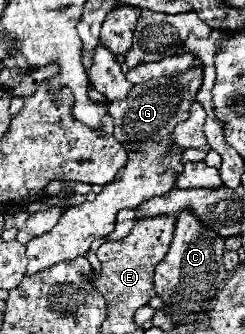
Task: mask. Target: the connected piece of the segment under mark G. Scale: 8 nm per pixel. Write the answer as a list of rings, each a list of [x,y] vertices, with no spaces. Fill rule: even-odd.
[[[195,65],[191,71],[185,71],[177,77],[153,79],[143,85],[135,85],[125,101],[115,101],[109,105],[109,115],[113,117],[115,139],[119,143],[127,143],[127,165],[119,181],[109,183],[97,195],[93,203],[85,201],[81,205],[67,207],[61,215],[61,221],[45,235],[33,237],[27,243],[27,275],[35,275],[37,271],[51,267],[61,261],[71,261],[79,255],[85,255],[95,239],[109,235],[115,229],[115,217],[121,209],[135,209],[143,205],[147,199],[155,195],[163,195],[171,191],[177,183],[177,177],[183,171],[183,165],[171,169],[171,161],[179,161],[177,155],[167,155],[169,133],[175,125],[183,123],[189,115],[191,101],[195,99],[203,81],[203,65]]]

